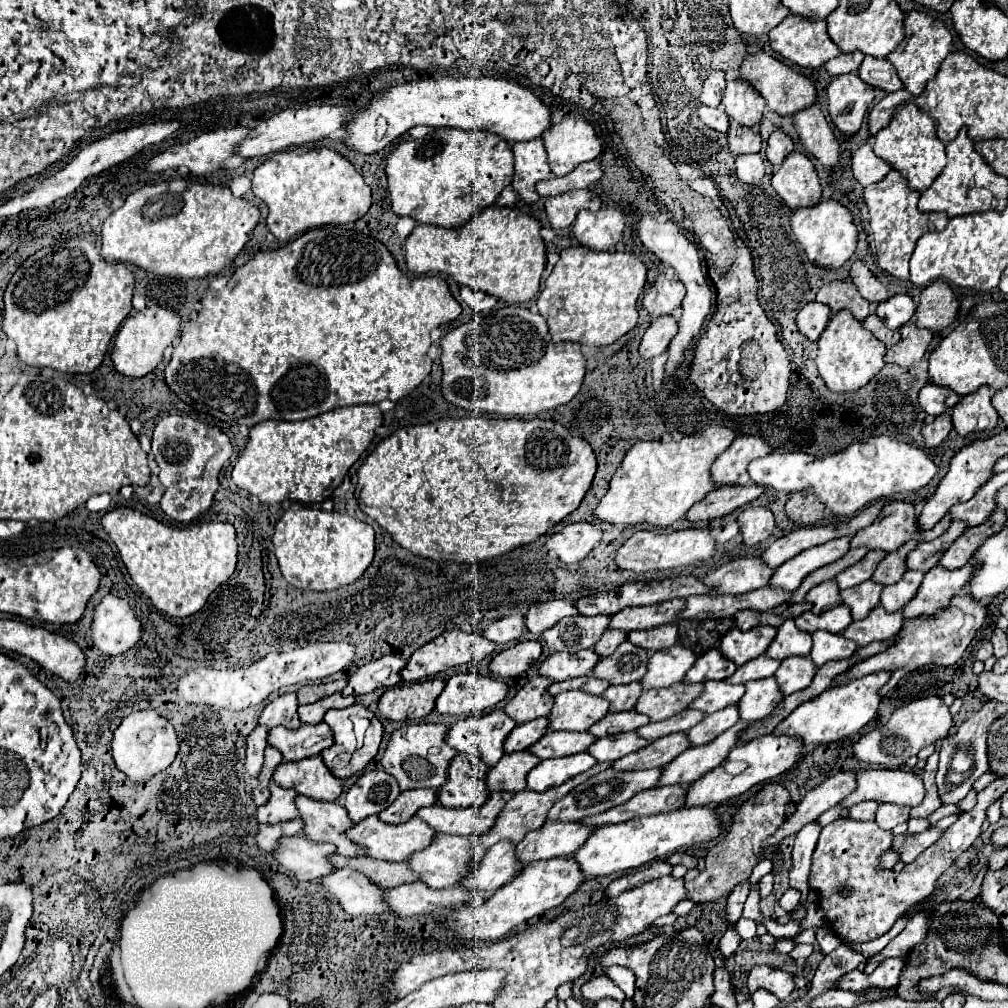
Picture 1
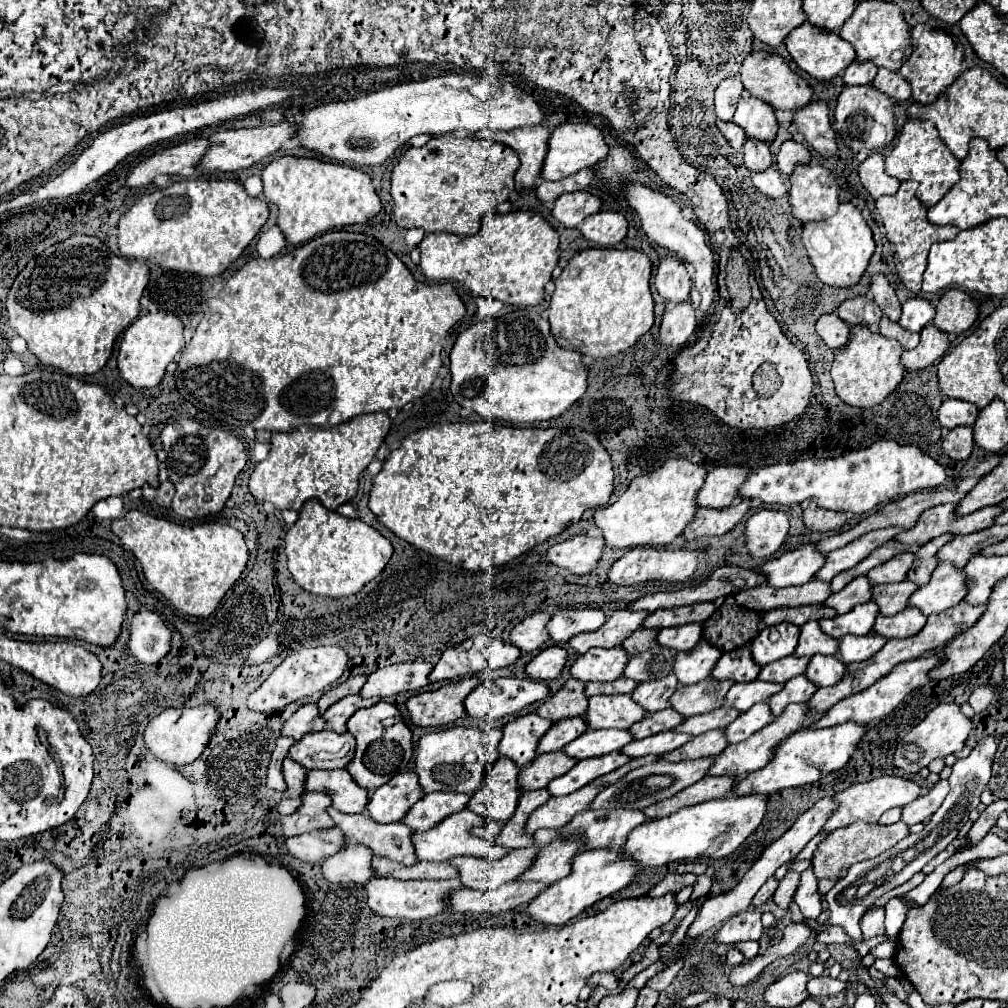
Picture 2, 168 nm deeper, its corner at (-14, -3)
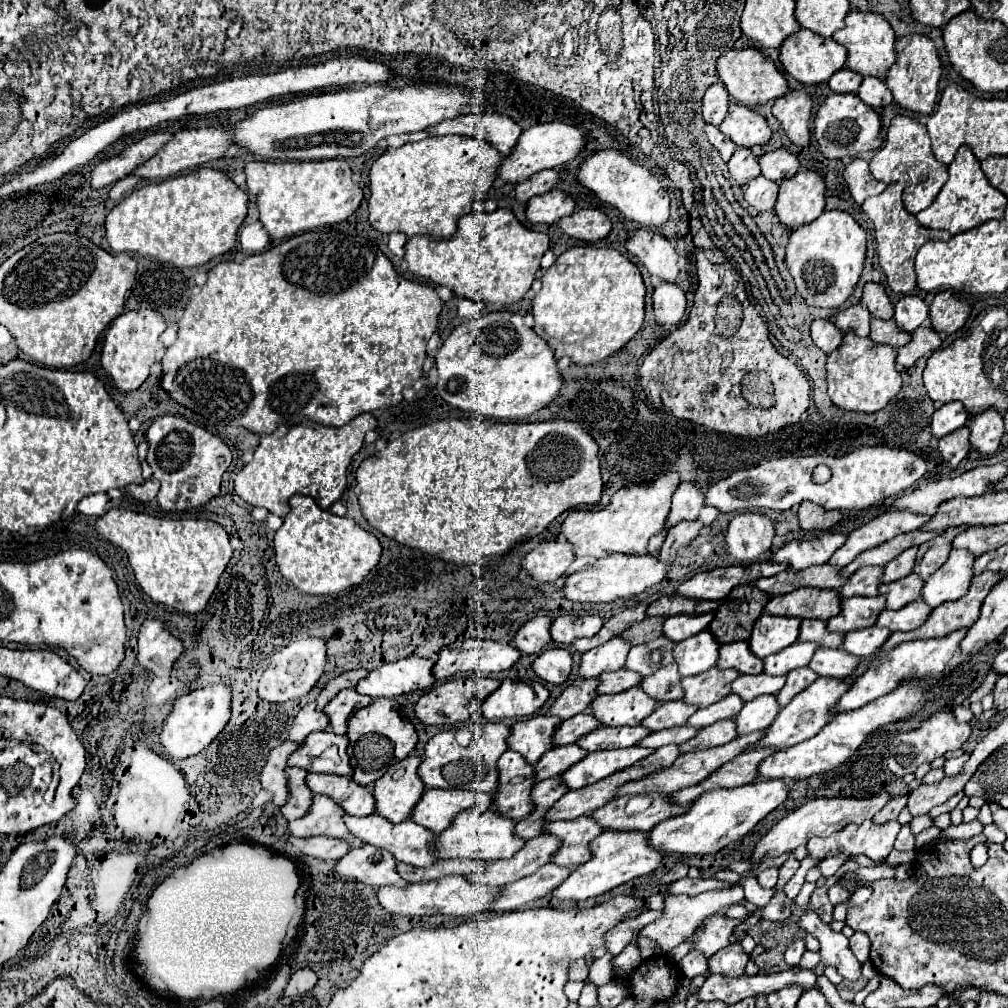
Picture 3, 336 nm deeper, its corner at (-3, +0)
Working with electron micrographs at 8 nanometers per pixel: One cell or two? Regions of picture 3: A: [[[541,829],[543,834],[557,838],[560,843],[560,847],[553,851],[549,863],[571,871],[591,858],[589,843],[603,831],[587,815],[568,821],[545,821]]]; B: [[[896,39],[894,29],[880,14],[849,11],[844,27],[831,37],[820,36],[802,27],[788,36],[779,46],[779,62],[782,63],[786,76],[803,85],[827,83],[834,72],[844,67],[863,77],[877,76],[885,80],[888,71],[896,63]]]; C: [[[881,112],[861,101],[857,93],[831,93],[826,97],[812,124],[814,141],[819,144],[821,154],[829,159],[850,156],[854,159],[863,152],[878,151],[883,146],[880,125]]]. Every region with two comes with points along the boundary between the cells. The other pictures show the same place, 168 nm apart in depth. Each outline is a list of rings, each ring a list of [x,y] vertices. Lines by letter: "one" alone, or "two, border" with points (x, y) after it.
A: one
B: two, border (830, 37), (833, 37), (844, 47), (846, 51), (845, 64), (847, 66)
C: one

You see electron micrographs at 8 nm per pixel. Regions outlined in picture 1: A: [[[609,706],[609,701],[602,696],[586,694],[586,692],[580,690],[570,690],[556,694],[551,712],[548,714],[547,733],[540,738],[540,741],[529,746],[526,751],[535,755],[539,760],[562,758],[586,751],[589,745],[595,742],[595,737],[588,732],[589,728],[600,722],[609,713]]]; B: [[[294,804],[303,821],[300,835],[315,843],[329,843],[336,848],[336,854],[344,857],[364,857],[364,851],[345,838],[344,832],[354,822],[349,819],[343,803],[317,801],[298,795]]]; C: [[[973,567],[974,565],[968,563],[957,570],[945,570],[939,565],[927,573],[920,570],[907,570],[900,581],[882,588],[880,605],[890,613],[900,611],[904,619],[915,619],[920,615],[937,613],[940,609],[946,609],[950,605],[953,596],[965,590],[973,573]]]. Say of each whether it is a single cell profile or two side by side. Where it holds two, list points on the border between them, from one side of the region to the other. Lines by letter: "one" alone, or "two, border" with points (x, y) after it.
A: two, border (548, 731), (568, 730), (587, 731)
B: one
C: two, border (924, 573), (914, 595), (900, 610)

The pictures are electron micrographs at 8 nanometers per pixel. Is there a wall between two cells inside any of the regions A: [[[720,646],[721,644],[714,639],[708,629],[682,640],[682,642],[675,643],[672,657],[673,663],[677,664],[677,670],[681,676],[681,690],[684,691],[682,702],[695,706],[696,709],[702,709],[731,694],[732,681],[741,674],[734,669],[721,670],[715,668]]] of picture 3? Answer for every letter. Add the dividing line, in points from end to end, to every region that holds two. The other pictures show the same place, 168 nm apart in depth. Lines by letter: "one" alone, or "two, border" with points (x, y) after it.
A: two, border (714, 667), (694, 675), (681, 677)

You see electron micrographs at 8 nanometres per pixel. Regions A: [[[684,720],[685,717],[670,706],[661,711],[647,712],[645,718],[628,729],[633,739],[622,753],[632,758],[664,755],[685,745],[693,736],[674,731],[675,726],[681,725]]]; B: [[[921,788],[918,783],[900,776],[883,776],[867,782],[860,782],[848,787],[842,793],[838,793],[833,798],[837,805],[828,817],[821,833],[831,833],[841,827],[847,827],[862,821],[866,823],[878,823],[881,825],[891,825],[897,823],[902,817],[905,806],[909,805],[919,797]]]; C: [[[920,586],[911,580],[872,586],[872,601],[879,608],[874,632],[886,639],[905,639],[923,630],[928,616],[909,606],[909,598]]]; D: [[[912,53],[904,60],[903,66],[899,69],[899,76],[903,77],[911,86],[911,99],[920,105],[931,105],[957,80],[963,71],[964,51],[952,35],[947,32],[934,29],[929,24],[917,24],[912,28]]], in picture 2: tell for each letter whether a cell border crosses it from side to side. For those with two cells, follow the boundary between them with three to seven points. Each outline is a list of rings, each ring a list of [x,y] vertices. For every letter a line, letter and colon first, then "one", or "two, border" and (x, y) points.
A: two, border (673, 730), (662, 730), (640, 739), (633, 739)
B: two, border (903, 808), (901, 806), (889, 808), (878, 821)
C: two, border (908, 606), (894, 614), (880, 614)
D: one

